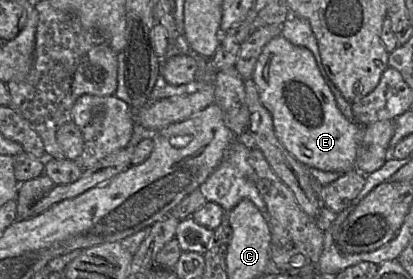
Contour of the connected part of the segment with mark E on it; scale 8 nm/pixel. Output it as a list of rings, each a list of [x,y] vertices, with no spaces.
[[[282,34],[274,37],[263,47],[252,79],[262,103],[272,115],[275,134],[289,153],[309,168],[339,173],[355,169],[363,127],[354,120],[348,120],[341,113],[309,49],[292,44]]]

